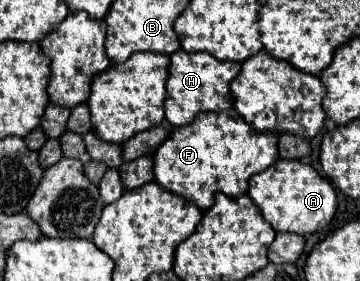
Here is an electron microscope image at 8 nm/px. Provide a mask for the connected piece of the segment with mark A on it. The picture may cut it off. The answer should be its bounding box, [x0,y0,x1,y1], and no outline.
[247,158,337,236]

